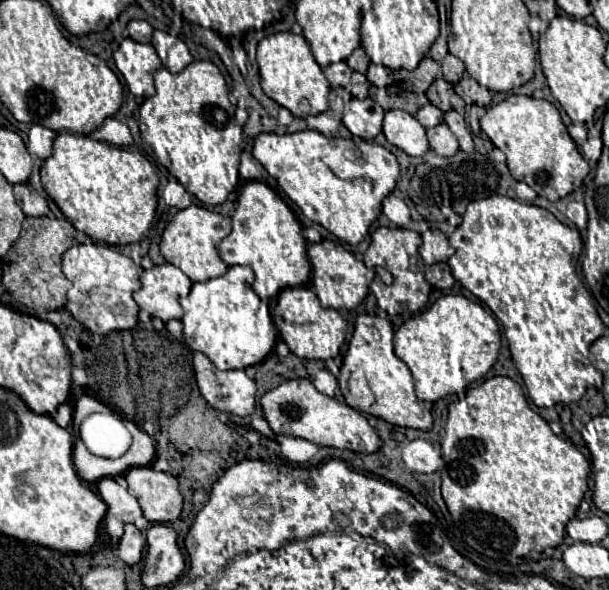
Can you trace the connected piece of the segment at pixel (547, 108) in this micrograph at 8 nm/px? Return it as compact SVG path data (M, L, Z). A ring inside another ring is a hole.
M512 94L500 104L488 108L488 112L480 118L480 128L492 144L506 154L510 174L518 182L534 188L542 198L552 202L564 198L572 190L580 188L588 174L588 162L570 138L558 108L548 100Z

